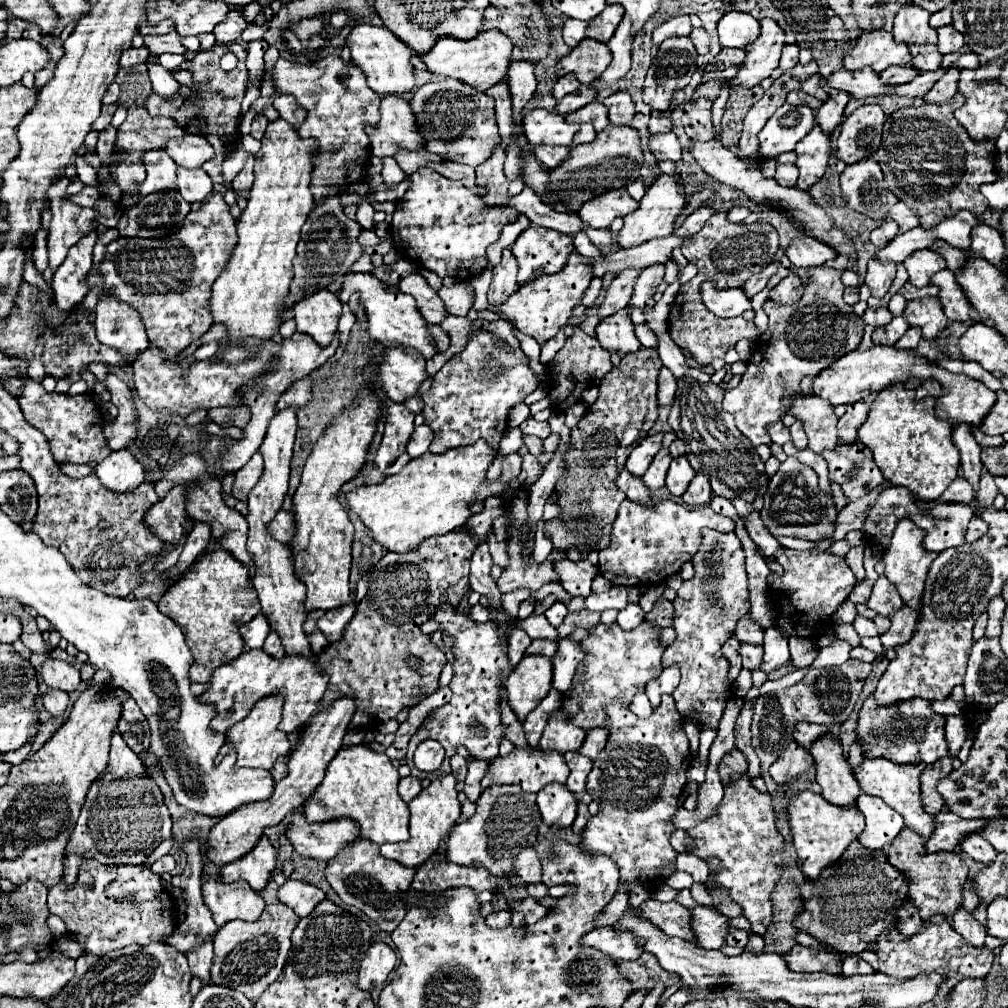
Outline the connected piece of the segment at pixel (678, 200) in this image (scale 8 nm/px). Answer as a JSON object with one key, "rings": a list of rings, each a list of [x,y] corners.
{"rings":[[[660,174],[658,180],[646,190],[644,198],[638,204],[638,210],[624,218],[624,226],[618,232],[618,246],[620,248],[634,248],[634,246],[640,246],[648,240],[670,236],[672,234],[672,224],[674,224],[676,216],[680,214],[682,206],[684,206],[684,194],[678,192],[676,180],[672,176]]]}

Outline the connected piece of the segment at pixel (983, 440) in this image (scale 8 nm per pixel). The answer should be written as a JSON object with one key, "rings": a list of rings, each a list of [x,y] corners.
{"rings":[[[980,428],[974,430],[974,440],[976,440],[980,446],[1000,446],[1000,444],[1004,444],[1002,436],[988,436],[988,434],[980,432]]]}

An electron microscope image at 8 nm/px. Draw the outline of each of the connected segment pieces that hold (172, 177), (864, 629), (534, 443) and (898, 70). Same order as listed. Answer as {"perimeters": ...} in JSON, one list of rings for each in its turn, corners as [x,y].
{"perimeters":[[[[164,150],[146,152],[144,164],[146,164],[148,176],[146,176],[144,184],[138,188],[138,194],[146,196],[152,192],[160,192],[162,188],[176,188],[178,166],[174,164],[174,160]]],[[[856,616],[856,620],[852,624],[854,624],[854,628],[856,628],[856,632],[860,634],[860,637],[878,636],[878,628],[876,628],[876,624],[871,619],[864,616]]],[[[524,436],[524,446],[530,450],[532,456],[542,456],[544,454],[544,446],[542,446],[542,440],[540,438],[534,438],[534,436]]],[[[890,66],[882,72],[882,80],[888,84],[904,84],[908,80],[914,80],[914,76],[918,76],[920,72],[914,66]]]]}

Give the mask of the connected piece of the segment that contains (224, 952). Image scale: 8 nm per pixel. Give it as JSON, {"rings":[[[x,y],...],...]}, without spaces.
{"rings":[[[278,902],[266,906],[256,922],[232,920],[230,924],[224,924],[214,936],[214,964],[210,970],[212,982],[234,988],[254,1002],[282,972],[290,950],[290,936],[298,920],[300,918],[292,908]]]}

